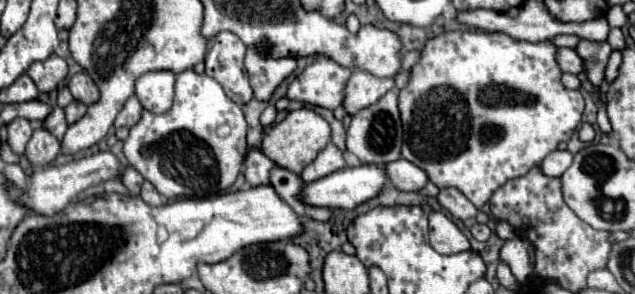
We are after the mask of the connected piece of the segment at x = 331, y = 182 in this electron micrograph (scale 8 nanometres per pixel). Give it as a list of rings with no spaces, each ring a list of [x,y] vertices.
[[[363,164],[363,166],[357,166],[357,168],[343,168],[343,170],[337,170],[335,174],[329,174],[327,178],[319,178],[319,182],[305,184],[305,188],[301,192],[301,200],[305,204],[311,204],[311,206],[353,210],[359,204],[375,198],[383,190],[385,182],[387,182],[387,174],[385,174],[383,166]]]

